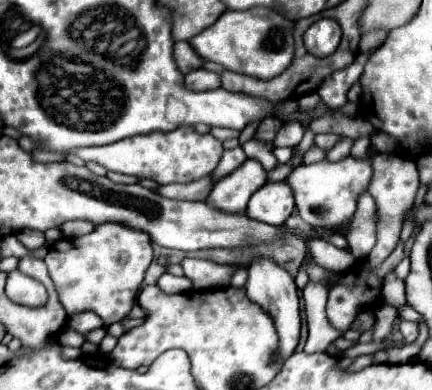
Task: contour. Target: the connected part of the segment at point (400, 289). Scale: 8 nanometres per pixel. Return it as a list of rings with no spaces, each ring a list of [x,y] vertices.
[[[386,274],[384,278],[384,300],[394,306],[394,308],[400,308],[406,304],[406,298],[404,298],[404,282],[394,274]]]

